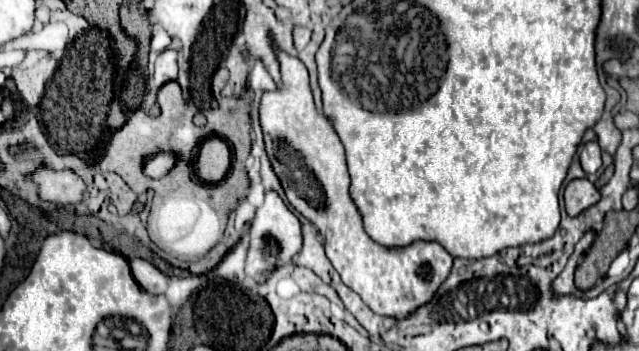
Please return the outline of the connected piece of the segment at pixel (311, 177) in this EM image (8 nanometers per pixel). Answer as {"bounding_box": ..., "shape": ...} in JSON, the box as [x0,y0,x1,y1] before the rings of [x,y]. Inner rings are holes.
{"bounding_box":[258,39,452,319],"shape":[[[274,39],[272,49],[280,65],[280,85],[276,91],[264,91],[258,107],[272,169],[278,175],[290,205],[312,221],[324,237],[326,257],[340,273],[344,285],[356,291],[374,313],[402,319],[410,315],[414,307],[426,305],[436,295],[452,269],[452,255],[436,241],[414,241],[406,247],[382,247],[368,237],[362,225],[362,215],[348,193],[350,175],[342,141],[328,117],[314,105],[306,65],[298,57],[278,49]],[[316,199],[322,199],[324,205],[316,207]]]}

